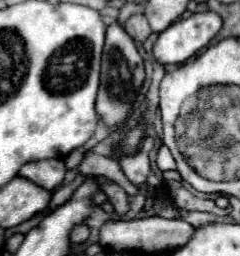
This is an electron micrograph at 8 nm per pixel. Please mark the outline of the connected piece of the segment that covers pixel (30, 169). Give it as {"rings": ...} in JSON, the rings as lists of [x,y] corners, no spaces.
{"rings":[[[43,159],[43,161],[29,161],[19,169],[21,177],[31,179],[33,183],[55,191],[55,187],[59,187],[63,183],[65,177],[65,165],[61,159]]]}

